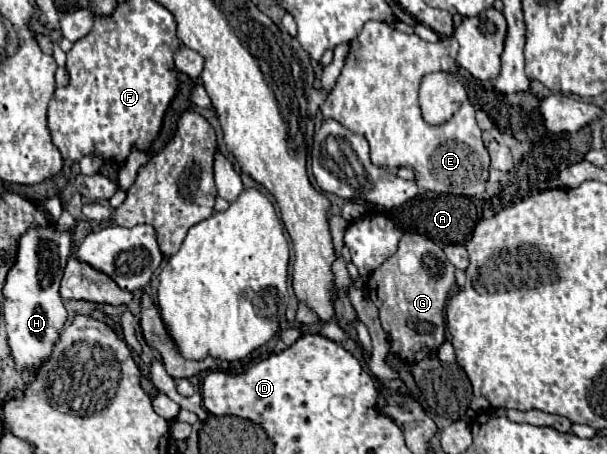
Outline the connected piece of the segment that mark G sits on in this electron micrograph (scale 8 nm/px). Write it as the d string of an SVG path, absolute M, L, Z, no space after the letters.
M409 232L403 234L399 250L385 260L367 282L367 296L379 310L383 330L389 334L391 350L407 362L419 362L439 348L445 340L443 310L449 290L455 284L455 268L443 248L431 238Z

